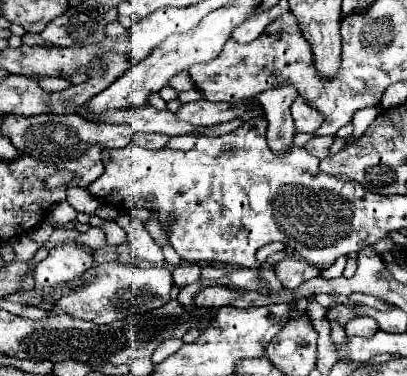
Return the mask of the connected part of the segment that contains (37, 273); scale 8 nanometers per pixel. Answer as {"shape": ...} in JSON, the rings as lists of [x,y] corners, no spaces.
{"shape":[[[59,244],[49,252],[45,262],[39,262],[33,270],[35,286],[47,288],[49,284],[63,284],[77,276],[81,276],[85,270],[89,270],[93,264],[93,256],[87,254],[79,244]]]}

